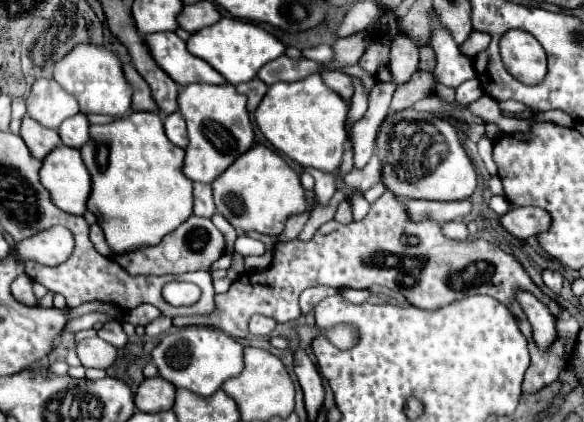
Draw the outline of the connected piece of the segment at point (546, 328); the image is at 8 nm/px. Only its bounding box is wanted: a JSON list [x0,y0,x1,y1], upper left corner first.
[518,291,556,341]

